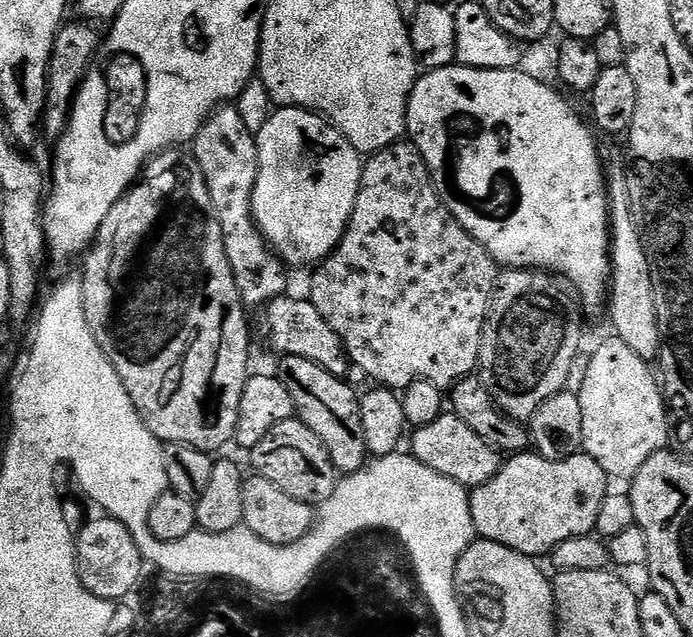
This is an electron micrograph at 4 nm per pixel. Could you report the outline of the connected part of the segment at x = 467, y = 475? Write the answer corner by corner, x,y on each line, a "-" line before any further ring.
441,414
434,418
434,422
415,429
411,436
410,455
413,458
430,466
430,470
438,470
438,474
458,482
466,489
482,486
500,472
501,453
490,446
490,442
478,438
478,434
474,434
474,430
470,430
470,426
466,426
466,422
462,422
462,418
455,414

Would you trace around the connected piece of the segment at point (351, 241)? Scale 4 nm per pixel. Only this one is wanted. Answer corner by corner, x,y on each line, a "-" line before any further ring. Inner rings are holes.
407,139
399,140
397,144
383,148
381,152
373,152
364,160
360,193
354,202
354,210
350,214
350,222
346,226
344,236
333,252
315,265
313,272
316,272
312,276
312,293
310,293
313,306
326,322
330,322
330,330
338,334
344,349
348,351
349,361
355,367
357,364
372,382
393,390
403,390
416,380
429,380
441,390
448,390
464,377
471,376
477,371
484,333
484,317
488,314
488,303
492,300
492,288
496,284
498,265
496,259
458,223
450,214
450,210
441,204
431,170
426,166
420,151

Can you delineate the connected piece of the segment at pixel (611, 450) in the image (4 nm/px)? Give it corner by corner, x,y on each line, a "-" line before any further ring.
614,334
608,336
589,355
585,379
577,392
582,414
582,450
594,458
611,479
628,482
647,458
667,447
664,392
657,375
650,370
651,365
639,358
622,338

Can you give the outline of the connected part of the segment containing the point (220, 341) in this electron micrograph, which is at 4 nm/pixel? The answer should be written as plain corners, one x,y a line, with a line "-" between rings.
169,151
153,156
144,165
140,179
129,188
121,200
114,202
114,210
110,210
110,214
106,214
92,247
85,255
84,272
80,274
83,286
83,313
91,333
94,334
95,341
98,342
98,346
102,348
108,361
114,366
122,386
126,386
126,394
130,394
138,414
144,420
144,425
164,444
189,444
203,452
216,454
216,451
227,440
229,443
236,434
242,390
245,389
245,382
250,375
250,369
248,369
250,328
246,318
246,305
240,298
240,291
237,283
234,282
233,271
230,270
229,259
226,258
222,226
218,226
218,218
214,214
214,210
200,208
199,201
195,200
195,197
191,196
189,192
188,184
193,176
193,170
198,168
196,157
192,155
191,151
181,152
184,152
181,156
172,156
176,154
171,154

